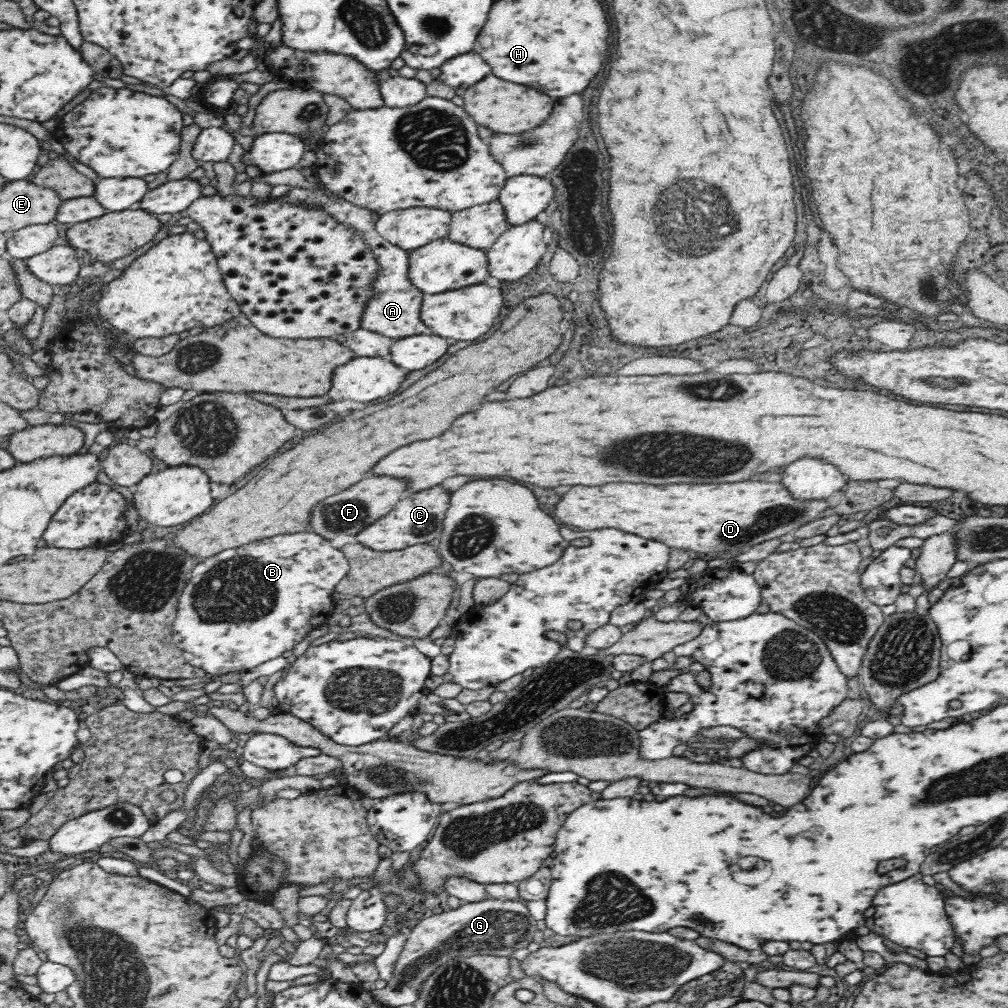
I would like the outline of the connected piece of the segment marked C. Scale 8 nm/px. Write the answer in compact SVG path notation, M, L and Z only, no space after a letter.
M442 486L409 492L394 505L388 514L356 534L356 542L374 552L404 550L408 546L432 542L442 534L443 520L449 507L448 498L450 496L444 492Z

